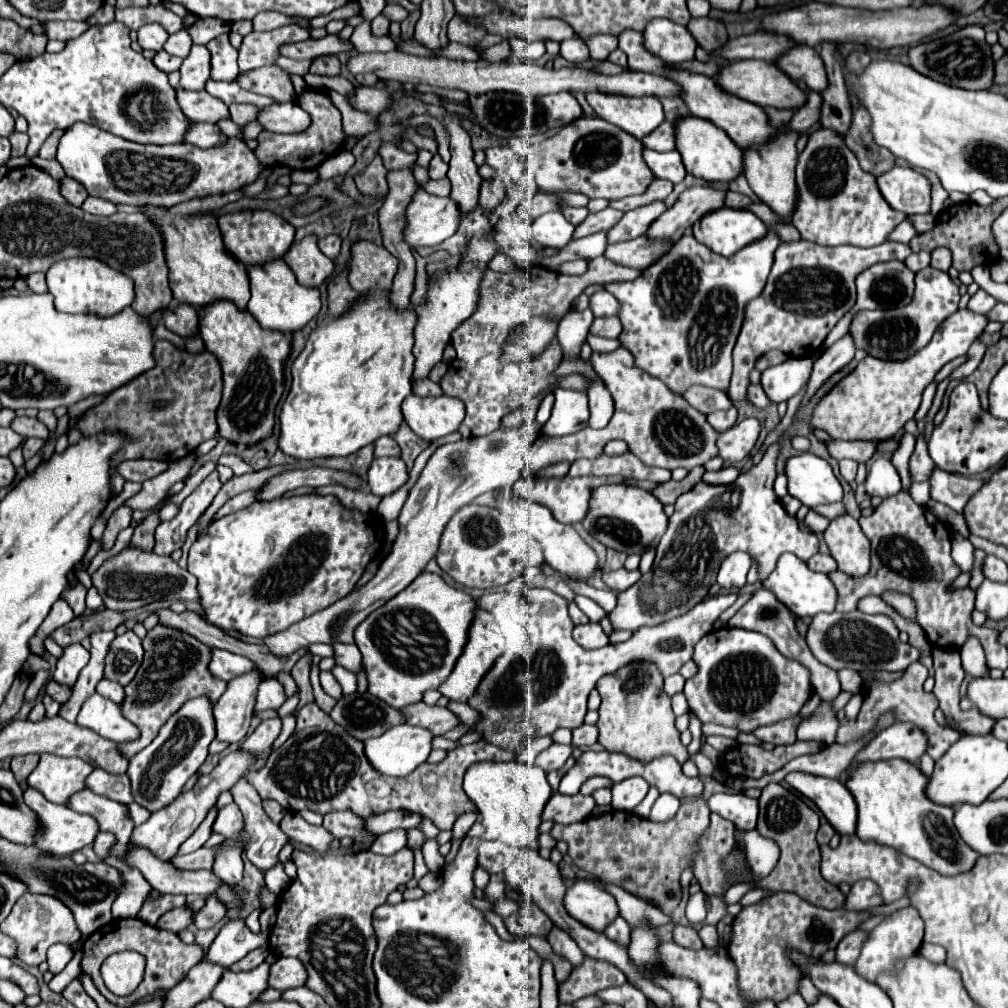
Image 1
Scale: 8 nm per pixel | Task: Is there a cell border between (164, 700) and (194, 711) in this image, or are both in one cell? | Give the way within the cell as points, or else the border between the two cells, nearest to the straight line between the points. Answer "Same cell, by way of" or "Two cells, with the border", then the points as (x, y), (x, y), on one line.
Two cells, with the border (161, 729), (167, 723), (167, 720), (170, 720), (171, 716), (174, 716), (182, 709), (183, 704), (188, 703), (189, 700), (206, 696), (212, 705)

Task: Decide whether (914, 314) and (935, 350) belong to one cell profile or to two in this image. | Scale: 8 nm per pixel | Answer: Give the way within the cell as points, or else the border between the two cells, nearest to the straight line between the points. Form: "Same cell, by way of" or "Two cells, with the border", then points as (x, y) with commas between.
Two cells, with the border (908, 358), (914, 356), (915, 352), (919, 352), (921, 348), (924, 348), (931, 341), (935, 330), (937, 330), (939, 324), (947, 316)

